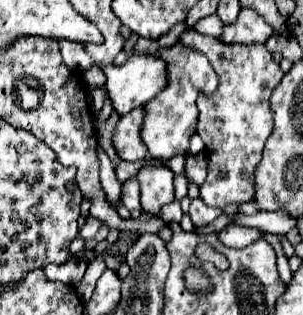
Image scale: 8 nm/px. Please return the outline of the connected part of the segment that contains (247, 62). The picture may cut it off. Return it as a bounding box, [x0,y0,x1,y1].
[179,31,283,207]

